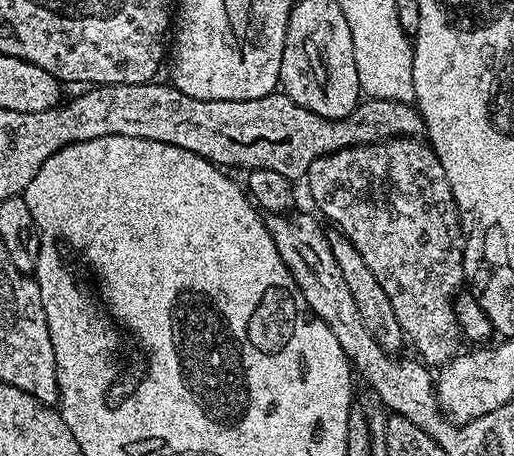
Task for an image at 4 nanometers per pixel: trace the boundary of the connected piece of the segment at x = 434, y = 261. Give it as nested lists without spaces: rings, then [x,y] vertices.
[[[401,137],[388,141],[382,141],[379,144],[355,145],[351,148],[337,150],[336,153],[326,154],[324,157],[317,158],[312,166],[309,167],[305,178],[305,185],[311,192],[311,197],[315,200],[315,205],[332,221],[334,228],[338,232],[344,233],[353,247],[361,255],[361,259],[377,275],[377,283],[385,287],[385,295],[389,295],[389,303],[393,303],[393,311],[397,315],[397,323],[401,323],[406,340],[415,344],[415,349],[420,358],[428,366],[443,365],[446,361],[451,361],[455,357],[455,352],[459,349],[461,330],[459,320],[455,314],[455,302],[465,285],[465,274],[463,271],[463,247],[465,244],[465,225],[461,220],[461,214],[458,205],[455,204],[455,196],[449,187],[449,179],[445,175],[445,167],[441,167],[439,156],[435,153],[430,144],[424,143],[419,139],[410,137]]]

